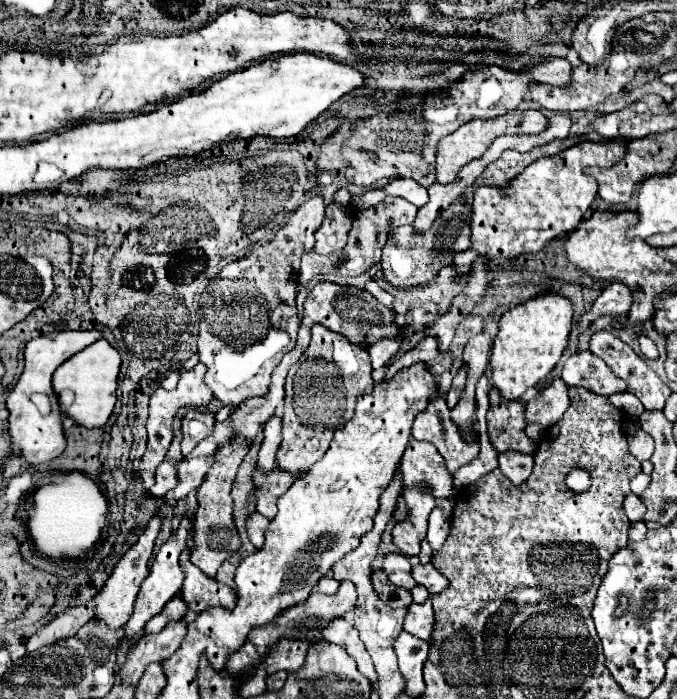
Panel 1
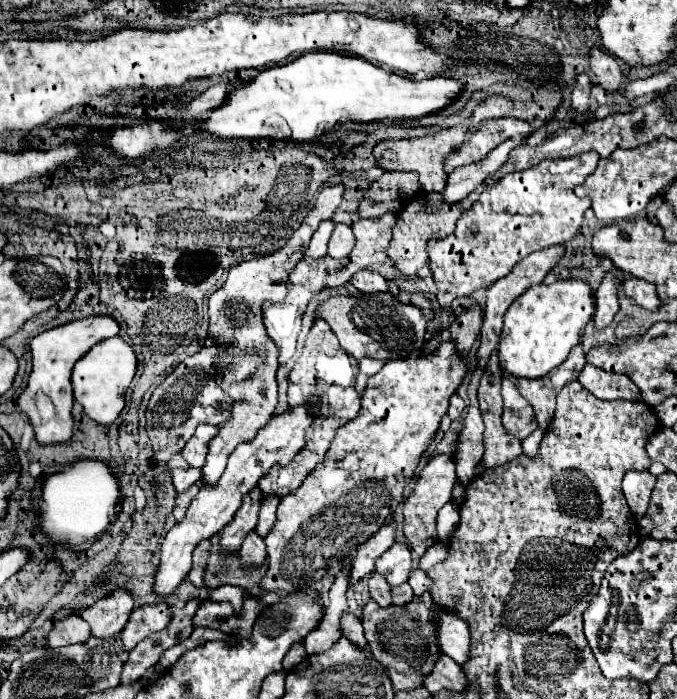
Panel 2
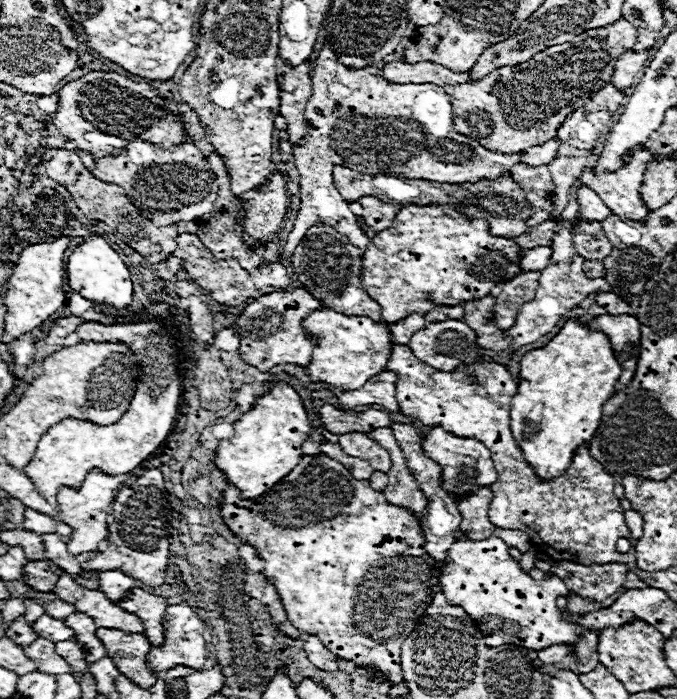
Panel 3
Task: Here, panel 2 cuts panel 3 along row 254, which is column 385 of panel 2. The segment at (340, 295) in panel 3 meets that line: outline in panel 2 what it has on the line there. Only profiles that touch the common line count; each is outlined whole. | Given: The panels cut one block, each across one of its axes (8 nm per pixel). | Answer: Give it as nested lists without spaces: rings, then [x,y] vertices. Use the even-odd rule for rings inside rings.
[[[362,294],[362,296],[330,296],[320,308],[316,318],[322,318],[330,324],[332,332],[338,336],[340,346],[354,356],[360,358],[376,358],[376,360],[396,360],[406,358],[412,352],[420,352],[424,348],[426,320],[416,306],[406,306],[398,302],[392,294]]]

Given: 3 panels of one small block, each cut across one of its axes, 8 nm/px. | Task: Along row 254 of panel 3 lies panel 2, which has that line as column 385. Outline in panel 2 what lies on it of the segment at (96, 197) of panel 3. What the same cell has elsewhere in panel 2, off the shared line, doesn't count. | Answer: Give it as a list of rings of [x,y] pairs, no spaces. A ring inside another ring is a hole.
[[[456,126],[452,130],[442,130],[438,134],[428,134],[426,138],[380,142],[380,144],[376,144],[372,154],[378,162],[378,166],[382,166],[384,170],[414,170],[414,172],[420,174],[422,190],[442,192],[444,184],[448,180],[448,172],[444,172],[444,156],[448,156],[448,152],[452,152],[452,148],[460,148],[464,132],[466,132],[466,128]]]

